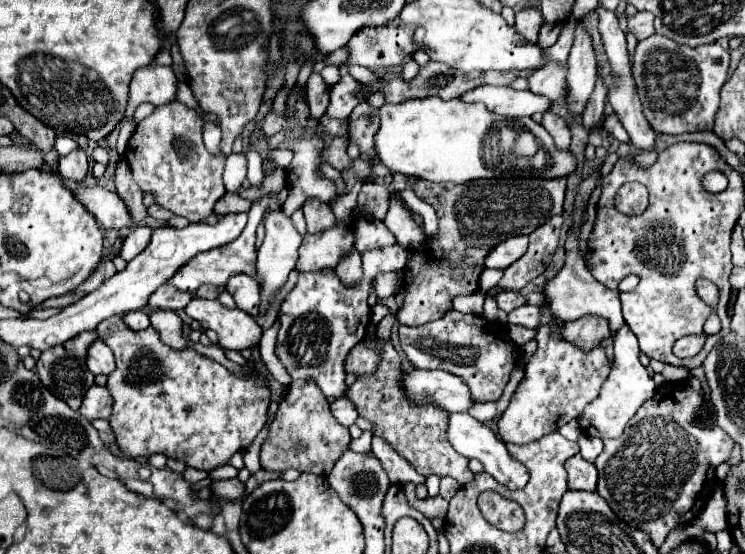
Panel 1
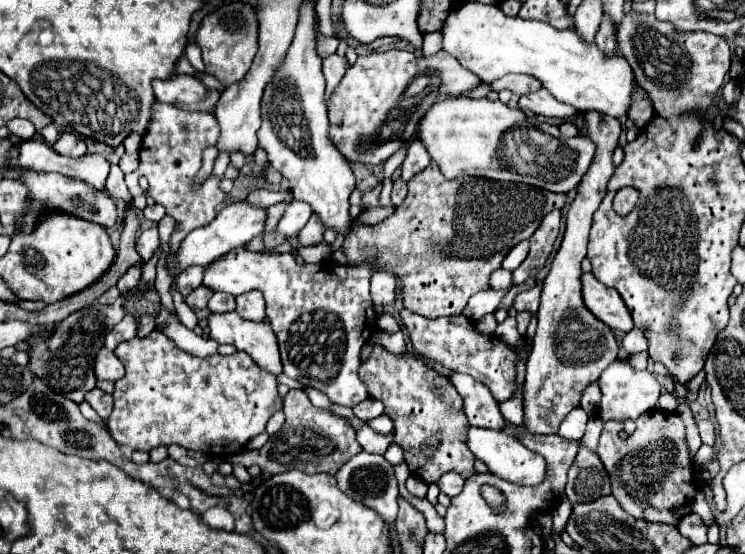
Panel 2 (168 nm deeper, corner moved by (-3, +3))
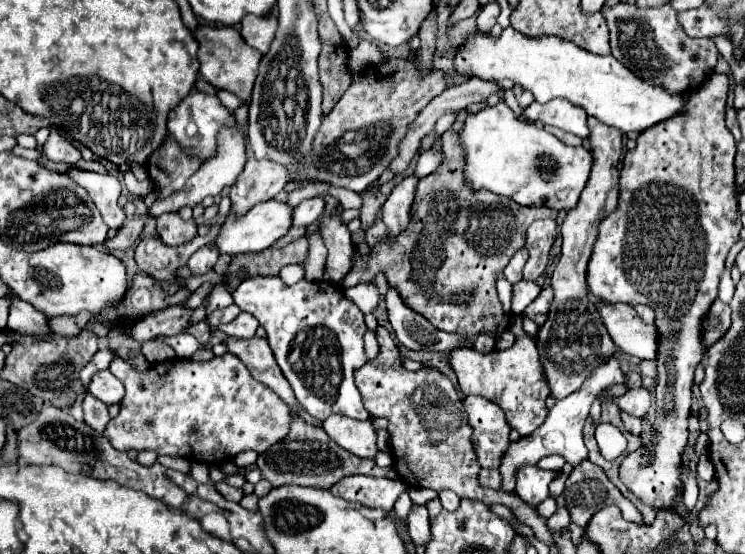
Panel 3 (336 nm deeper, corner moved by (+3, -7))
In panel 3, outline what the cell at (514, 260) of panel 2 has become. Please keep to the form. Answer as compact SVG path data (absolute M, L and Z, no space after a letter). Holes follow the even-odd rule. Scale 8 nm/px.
M520 248L520 250L512 256L512 260L508 262L508 266L504 268L506 278L508 278L512 284L516 284L516 282L522 280L522 268L524 268L526 260L528 260L528 250L526 250L526 248Z

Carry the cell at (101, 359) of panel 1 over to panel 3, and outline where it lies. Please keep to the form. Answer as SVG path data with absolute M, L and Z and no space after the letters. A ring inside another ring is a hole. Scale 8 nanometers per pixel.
M102 370L102 372L98 372L92 378L92 382L88 386L88 392L94 398L98 398L100 402L108 404L108 406L110 404L118 404L124 398L124 386L122 386L122 382L112 372L108 372L108 370Z

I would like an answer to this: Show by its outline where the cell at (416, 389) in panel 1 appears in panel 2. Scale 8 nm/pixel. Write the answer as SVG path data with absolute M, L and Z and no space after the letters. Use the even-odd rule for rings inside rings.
M452 372L450 382L458 390L464 402L464 412L470 424L482 426L482 428L492 428L492 430L502 430L504 428L504 418L498 410L498 402L490 394L490 390L474 380L468 374L456 374Z

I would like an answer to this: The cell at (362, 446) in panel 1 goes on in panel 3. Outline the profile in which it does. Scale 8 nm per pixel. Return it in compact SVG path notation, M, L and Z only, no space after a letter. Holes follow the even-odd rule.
M332 414L326 422L324 422L324 430L328 432L328 436L342 448L346 448L348 452L360 456L360 458L374 458L378 452L376 446L376 430L372 426L372 420L360 422L348 416L340 416L340 414Z

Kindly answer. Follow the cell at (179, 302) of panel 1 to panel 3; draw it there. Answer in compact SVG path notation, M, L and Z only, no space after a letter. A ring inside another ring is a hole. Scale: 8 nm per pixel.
M210 242L210 244L202 246L200 250L196 250L196 252L190 256L188 268L192 270L192 274L204 274L204 272L208 272L208 270L214 268L218 256L220 256L220 254L216 254L216 246L212 246L212 242Z

